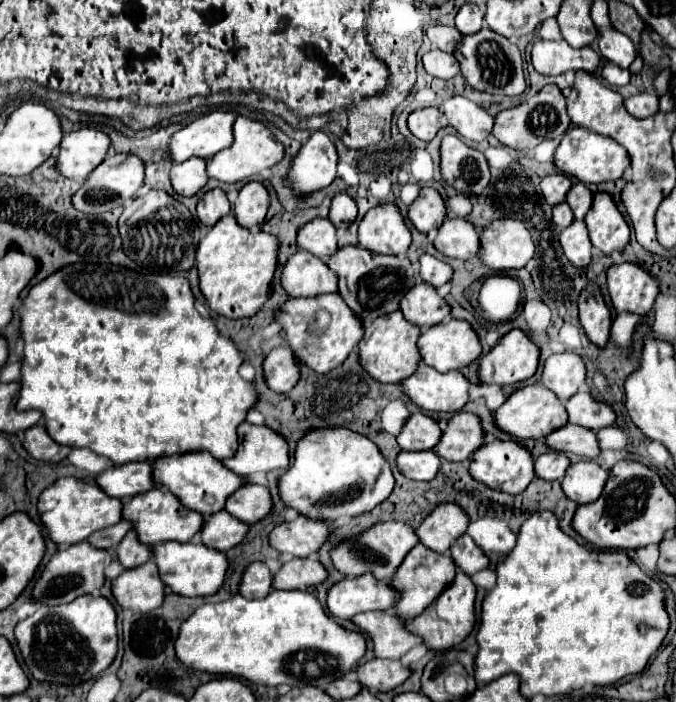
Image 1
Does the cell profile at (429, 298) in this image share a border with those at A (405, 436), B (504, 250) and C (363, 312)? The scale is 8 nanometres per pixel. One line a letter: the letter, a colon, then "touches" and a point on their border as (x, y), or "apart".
A: apart
B: apart
C: touches (407, 292)

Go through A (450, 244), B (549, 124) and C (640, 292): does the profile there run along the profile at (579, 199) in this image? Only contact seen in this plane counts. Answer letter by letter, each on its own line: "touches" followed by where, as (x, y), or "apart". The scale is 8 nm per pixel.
A: apart
B: apart
C: apart

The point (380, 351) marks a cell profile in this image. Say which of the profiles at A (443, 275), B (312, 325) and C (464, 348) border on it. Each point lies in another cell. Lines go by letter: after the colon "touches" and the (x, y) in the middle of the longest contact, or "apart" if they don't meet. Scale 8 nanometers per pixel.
A: apart
B: touches (361, 337)
C: touches (418, 346)

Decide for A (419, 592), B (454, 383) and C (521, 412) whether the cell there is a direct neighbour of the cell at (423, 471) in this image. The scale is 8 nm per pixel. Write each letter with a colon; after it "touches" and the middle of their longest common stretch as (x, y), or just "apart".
A: apart
B: apart
C: apart

